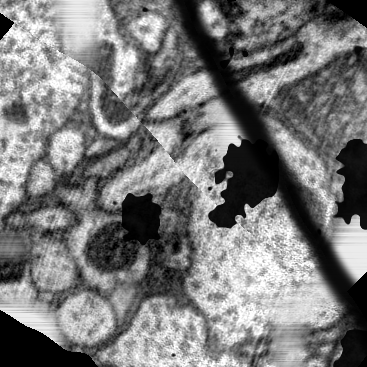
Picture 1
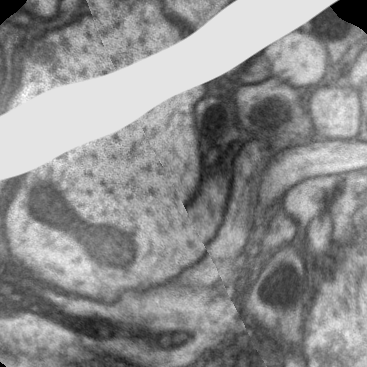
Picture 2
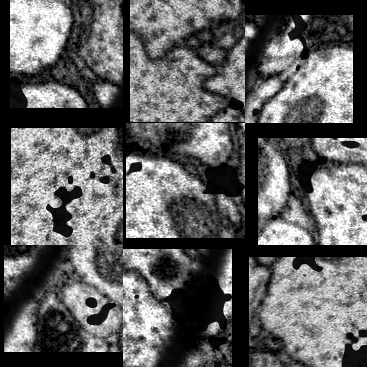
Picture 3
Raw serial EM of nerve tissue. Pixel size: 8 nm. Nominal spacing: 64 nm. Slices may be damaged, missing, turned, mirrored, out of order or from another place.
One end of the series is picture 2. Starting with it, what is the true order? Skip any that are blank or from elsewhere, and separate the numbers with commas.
2, 1, 3

